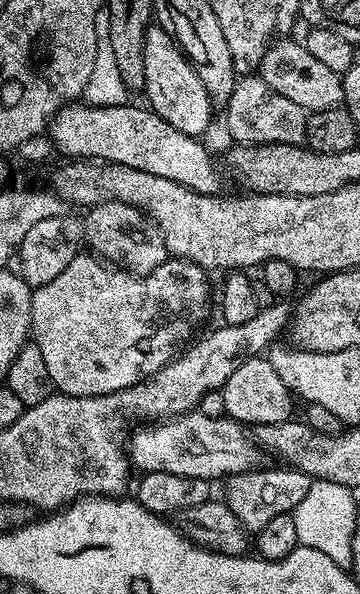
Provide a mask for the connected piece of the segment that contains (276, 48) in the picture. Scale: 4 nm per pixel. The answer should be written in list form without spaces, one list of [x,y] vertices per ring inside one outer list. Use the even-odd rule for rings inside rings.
[[[279,38],[272,43],[263,55],[263,62],[257,69],[258,75],[269,86],[273,86],[277,94],[285,94],[285,98],[297,102],[297,106],[301,106],[309,114],[340,107],[343,103],[343,81],[340,73],[329,70],[325,62],[313,58],[306,43],[299,41],[298,44],[295,40],[287,39],[291,38]]]

